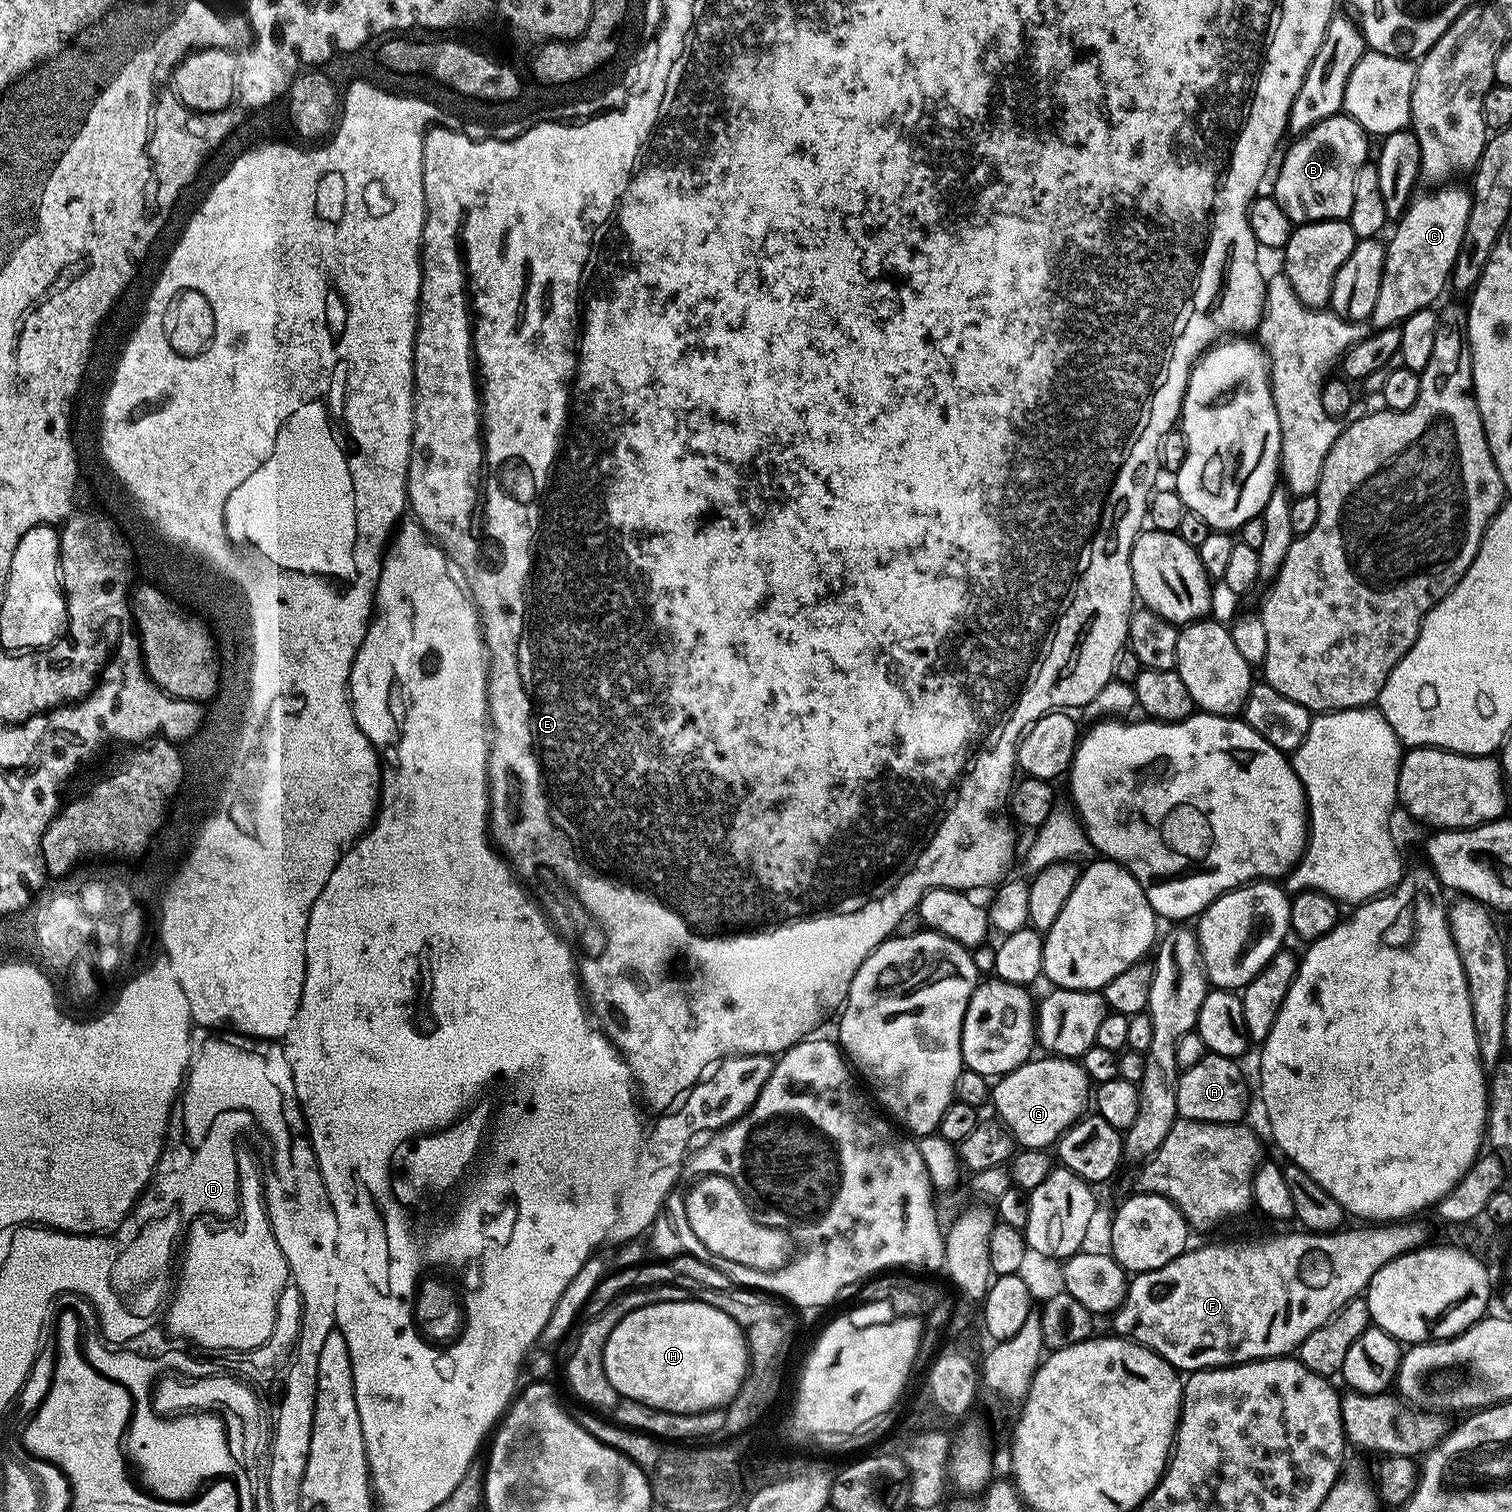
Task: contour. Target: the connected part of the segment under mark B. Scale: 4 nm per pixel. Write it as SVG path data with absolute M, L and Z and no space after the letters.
M1337 114L1318 122L1297 140L1300 141L1293 146L1292 153L1280 164L1280 173L1276 176L1276 189L1274 189L1276 199L1296 226L1313 220L1347 220L1354 206L1354 184L1358 178L1358 172L1370 160L1369 133L1365 132L1364 127L1352 116Z

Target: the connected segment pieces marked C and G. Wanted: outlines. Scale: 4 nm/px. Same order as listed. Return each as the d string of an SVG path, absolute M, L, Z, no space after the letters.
M1448 184L1445 188L1436 188L1425 196L1417 195L1404 209L1403 216L1395 225L1396 233L1392 241L1388 240L1385 254L1384 274L1381 278L1381 289L1378 290L1378 300L1370 317L1371 323L1376 323L1377 329L1390 328L1399 325L1410 314L1423 308L1432 308L1435 300L1449 287L1452 278L1452 268L1458 258L1462 246L1463 235L1466 234L1467 219L1470 218L1473 193L1460 184Z
M1049 1055L1048 1060L1029 1059L1027 1064L1020 1068L1008 1072L995 1081L992 1088L992 1104L996 1107L999 1119L1005 1128L1012 1133L1017 1145L1021 1149L1025 1148L1043 1148L1047 1149L1048 1144L1055 1145L1060 1137L1085 1115L1086 1109L1090 1104L1090 1088L1088 1092L1088 1083L1090 1077L1084 1071L1083 1063L1077 1062L1072 1058L1061 1058Z

